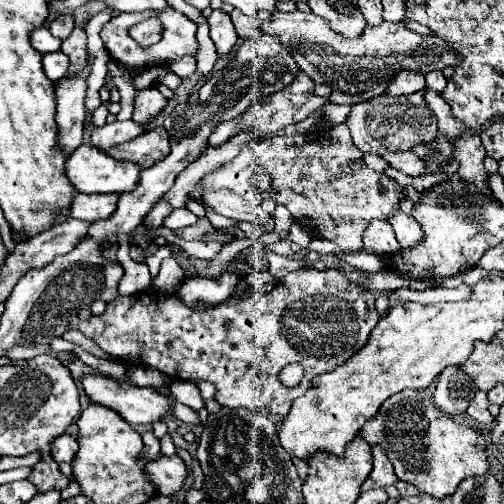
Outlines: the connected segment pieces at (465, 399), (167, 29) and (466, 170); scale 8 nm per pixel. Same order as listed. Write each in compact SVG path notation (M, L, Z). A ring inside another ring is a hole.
M449 365L437 377L437 389L433 399L439 411L451 417L457 417L467 411L475 393L477 393L477 387L469 379L469 375L463 373L461 365Z
M145 11L145 13L119 13L115 19L111 19L109 23L103 25L101 29L101 39L111 55L111 59L129 69L129 71L145 71L145 69L151 69L151 67L157 67L157 65L163 65L163 63L171 63L171 61L177 61L185 55L189 57L197 57L197 51L199 51L199 41L197 41L197 23L193 23L189 17L185 17L183 13L179 11L165 11L161 15L153 15L153 11ZM149 17L157 17L161 23L163 23L163 33L161 33L161 39L159 43L151 45L151 47L141 47L139 43L135 43L135 39L129 35L129 29Z
M477 135L455 143L455 161L459 163L457 175L463 181L475 185L479 193L491 197L493 191L489 187L489 175L485 171L483 159L485 159L485 147Z

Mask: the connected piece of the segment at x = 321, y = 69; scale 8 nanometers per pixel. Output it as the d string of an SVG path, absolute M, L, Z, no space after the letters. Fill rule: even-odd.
M279 13L271 15L269 21L263 21L261 25L263 33L277 35L281 43L289 47L289 53L295 57L301 71L311 77L315 83L325 83L331 87L329 101L331 103L361 103L365 99L373 99L377 95L383 95L397 71L417 71L421 75L429 73L431 69L445 69L455 67L457 57L455 53L439 41L439 39L427 39L421 37L405 25L399 23L387 23L383 21L377 27L365 27L363 33L355 39L341 37L341 33L333 31L329 21L323 17L317 17L315 13Z

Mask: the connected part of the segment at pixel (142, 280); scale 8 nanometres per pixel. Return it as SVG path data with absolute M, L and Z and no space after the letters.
M127 235L117 237L119 249L117 249L117 259L125 269L123 279L119 281L119 295L133 295L137 291L145 291L151 287L151 275L149 267L145 263L135 263L129 255L129 239Z

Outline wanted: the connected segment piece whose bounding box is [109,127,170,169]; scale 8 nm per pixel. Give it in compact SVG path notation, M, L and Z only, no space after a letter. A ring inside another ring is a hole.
M155 127L151 131L145 131L137 139L131 139L129 143L121 143L121 147L109 149L109 155L113 155L115 159L139 163L141 169L153 167L169 153L169 139L165 127Z

